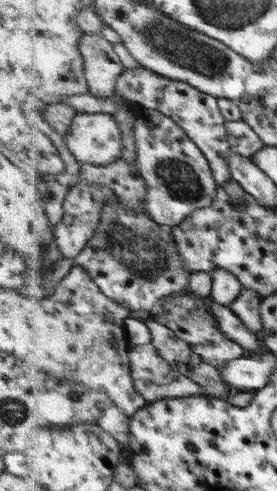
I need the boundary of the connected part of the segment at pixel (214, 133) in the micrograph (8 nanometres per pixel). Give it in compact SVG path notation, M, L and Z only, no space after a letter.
M143 67L125 68L119 75L116 90L117 94L133 102L137 108L155 109L176 120L205 153L218 184L233 181L228 161L233 152L228 141L227 120L216 96L199 90L191 83L173 80Z

